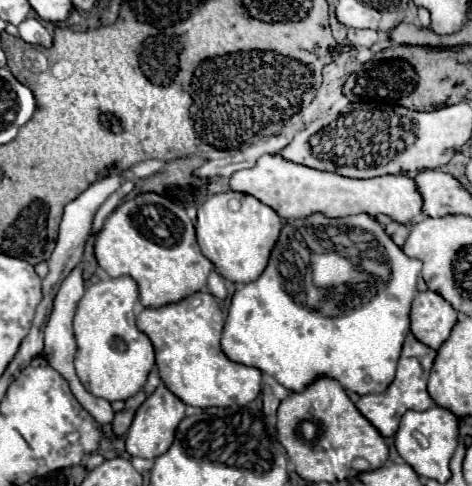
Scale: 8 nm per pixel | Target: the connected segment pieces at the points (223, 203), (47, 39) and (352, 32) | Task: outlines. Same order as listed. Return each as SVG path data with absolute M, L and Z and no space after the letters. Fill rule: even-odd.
M228 191L210 196L197 212L195 224L198 246L216 270L230 282L256 280L270 258L270 252L280 236L280 216L254 196Z
M26 18L20 26L18 26L18 32L20 32L20 38L28 44L40 44L44 48L50 48L52 46L52 36L50 32L34 18Z
M350 28L348 30L348 40L352 44L356 44L356 46L370 48L378 40L378 32L376 30L356 30L356 28Z

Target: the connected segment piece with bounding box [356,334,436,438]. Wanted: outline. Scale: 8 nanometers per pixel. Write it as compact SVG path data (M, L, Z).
M412 334L406 336L406 342L404 342L404 348L402 348L402 354L400 354L400 360L398 360L398 370L396 370L396 378L394 382L382 392L382 394L368 394L368 396L362 396L358 402L356 402L356 408L360 410L360 414L384 436L394 436L396 430L398 430L398 424L400 424L400 416L414 408L414 410L428 410L434 406L430 394L426 392L426 382L428 382L428 374L430 374L430 368L432 368L432 362L436 358L436 350L424 346L422 342L418 342Z

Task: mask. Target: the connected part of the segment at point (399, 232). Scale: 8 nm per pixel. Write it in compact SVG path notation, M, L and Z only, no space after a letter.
M390 222L390 224L386 226L386 234L394 240L394 244L398 244L398 248L404 246L408 232L410 232L410 228L408 228L408 226L402 226L402 224L398 224L398 222Z

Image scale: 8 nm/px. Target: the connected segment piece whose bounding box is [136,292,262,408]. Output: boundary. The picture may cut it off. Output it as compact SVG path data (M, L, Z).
M198 292L178 304L162 308L144 308L136 318L138 330L144 332L156 352L158 374L170 392L184 404L196 408L248 404L260 394L262 372L252 366L232 362L220 348L224 314L216 298L208 292Z

